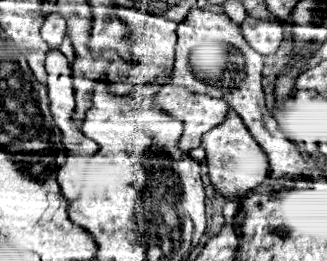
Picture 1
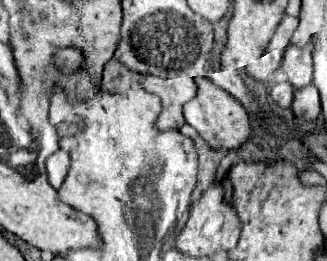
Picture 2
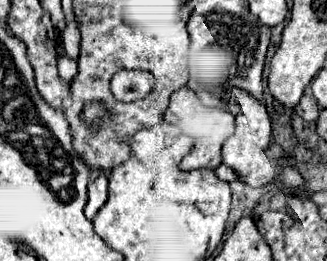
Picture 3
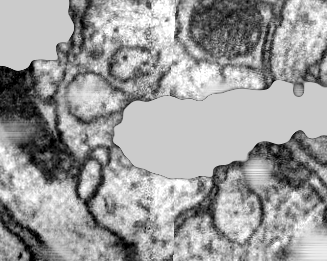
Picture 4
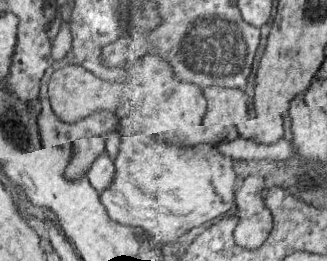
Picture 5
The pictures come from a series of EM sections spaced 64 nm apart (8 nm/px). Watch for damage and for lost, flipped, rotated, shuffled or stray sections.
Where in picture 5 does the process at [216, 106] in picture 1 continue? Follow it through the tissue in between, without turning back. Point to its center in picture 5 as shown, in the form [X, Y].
[157, 112]

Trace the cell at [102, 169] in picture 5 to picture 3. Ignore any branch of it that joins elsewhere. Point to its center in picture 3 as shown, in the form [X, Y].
[97, 191]

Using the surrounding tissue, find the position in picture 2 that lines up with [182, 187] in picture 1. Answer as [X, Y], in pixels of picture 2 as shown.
[173, 161]

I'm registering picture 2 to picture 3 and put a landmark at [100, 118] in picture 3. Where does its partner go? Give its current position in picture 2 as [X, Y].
[41, 99]

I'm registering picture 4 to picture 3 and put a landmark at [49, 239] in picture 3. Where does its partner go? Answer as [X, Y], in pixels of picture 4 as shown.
[36, 217]

